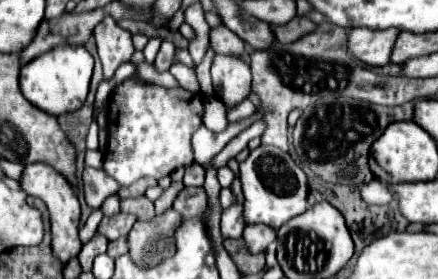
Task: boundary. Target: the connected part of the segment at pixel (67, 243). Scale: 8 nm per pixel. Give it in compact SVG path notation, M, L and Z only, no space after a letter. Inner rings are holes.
M36 162L36 164L26 164L20 176L20 186L28 196L40 198L50 212L50 226L52 226L52 250L54 254L62 260L68 262L72 256L76 256L82 248L80 240L78 240L78 224L80 224L80 202L70 186L70 182L58 174L58 170L54 170L48 164Z

